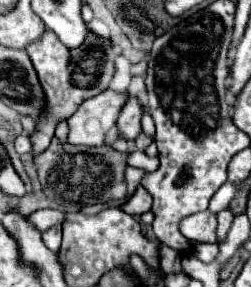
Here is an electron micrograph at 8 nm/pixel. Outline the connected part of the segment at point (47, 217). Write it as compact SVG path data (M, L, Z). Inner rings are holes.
M37 210L35 214L31 214L29 216L29 222L31 224L35 224L41 232L43 230L47 230L47 228L51 228L51 226L55 226L55 224L61 224L63 222L63 212L59 212L59 210Z

